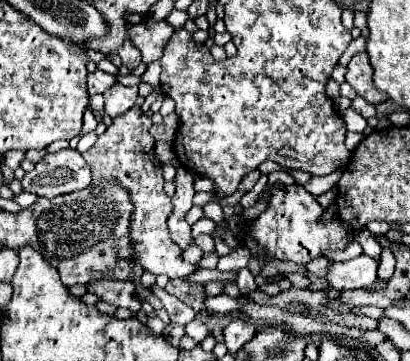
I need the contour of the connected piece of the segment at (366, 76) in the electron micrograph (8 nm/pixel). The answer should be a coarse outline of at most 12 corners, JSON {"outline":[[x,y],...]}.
{"outline":[[367,52],[351,58],[345,78],[367,102],[379,104],[387,94],[373,84]]}

